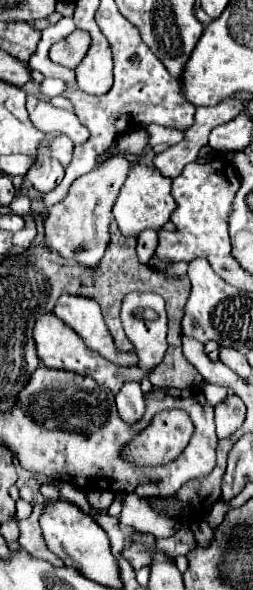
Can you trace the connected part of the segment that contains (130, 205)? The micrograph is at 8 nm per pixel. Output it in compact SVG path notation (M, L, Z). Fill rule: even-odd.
M135 163L125 185L121 187L121 193L113 207L113 215L123 235L139 235L145 229L161 229L169 221L173 209L175 199L171 197L171 179L165 179L155 167Z

